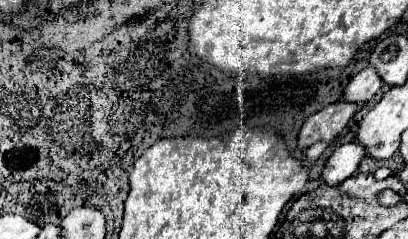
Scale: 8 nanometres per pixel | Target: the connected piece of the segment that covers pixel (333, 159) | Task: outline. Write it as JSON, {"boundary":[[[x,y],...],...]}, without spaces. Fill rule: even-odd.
{"boundary":[[[343,143],[327,159],[321,177],[325,179],[327,185],[341,183],[341,181],[345,181],[347,177],[351,177],[357,171],[357,167],[359,167],[359,163],[363,161],[365,155],[367,155],[367,151],[365,151],[363,145],[359,145],[359,143]]]}

